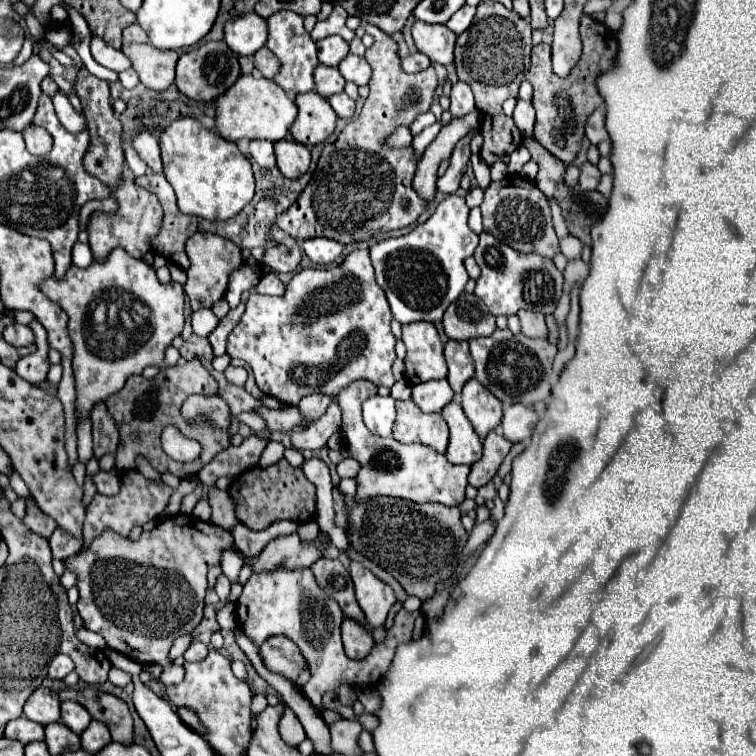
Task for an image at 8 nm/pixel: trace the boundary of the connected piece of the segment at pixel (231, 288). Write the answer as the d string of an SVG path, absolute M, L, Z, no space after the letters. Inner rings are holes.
M249 264L239 266L239 268L231 274L229 286L227 286L227 292L225 292L225 300L229 302L229 306L235 308L235 306L239 304L239 300L241 300L241 294L243 294L245 290L255 288L257 282L259 282L259 276L251 270Z

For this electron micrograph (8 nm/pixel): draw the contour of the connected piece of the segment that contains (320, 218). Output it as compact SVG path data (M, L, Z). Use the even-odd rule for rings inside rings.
M368 24L365 29L375 38L375 44L365 54L369 66L373 68L373 76L369 80L371 94L365 100L361 114L347 124L341 136L333 144L325 144L311 182L301 192L297 202L277 218L277 226L295 240L317 236L331 238L341 244L369 240L377 232L389 232L413 224L429 206L413 188L413 176L419 162L413 146L391 150L383 148L381 142L399 124L409 126L419 112L429 110L437 88L435 70L430 65L423 72L407 74L401 68L399 44L376 26ZM411 90L417 90L419 94L415 104L407 102ZM401 198L411 198L411 208L401 208Z

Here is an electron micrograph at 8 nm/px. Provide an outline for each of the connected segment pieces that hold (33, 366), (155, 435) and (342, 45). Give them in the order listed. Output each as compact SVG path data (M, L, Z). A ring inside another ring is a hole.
M35 318L33 322L29 322L29 328L35 332L37 352L21 358L21 360L17 362L17 366L15 366L15 372L17 372L23 380L27 380L27 382L31 382L31 384L41 384L41 382L45 382L47 372L49 372L47 332L45 332L45 328L39 324L37 318Z
M199 358L187 360L187 362L171 366L171 368L165 366L165 368L161 368L161 372L153 380L147 380L143 376L131 376L121 392L107 398L107 410L115 418L117 430L121 434L117 456L115 456L117 472L137 470L137 462L135 462L137 454L143 454L147 458L147 462L157 472L169 472L169 474L175 474L181 480L189 478L189 476L195 476L203 468L203 464L207 464L217 452L225 450L231 444L231 434L229 434L229 430L197 430L197 428L185 426L185 418L181 416L181 404L191 394L213 394L215 388L217 388L217 380L211 376L211 372L205 370L205 366L201 364ZM165 414L167 414L167 418L165 418ZM165 426L175 426L187 438L193 438L193 440L201 442L203 452L201 452L197 462L181 464L181 462L175 462L173 458L169 458L163 452L161 432L163 432Z
M327 36L317 42L317 48L323 66L337 66L349 54L349 44L341 36Z

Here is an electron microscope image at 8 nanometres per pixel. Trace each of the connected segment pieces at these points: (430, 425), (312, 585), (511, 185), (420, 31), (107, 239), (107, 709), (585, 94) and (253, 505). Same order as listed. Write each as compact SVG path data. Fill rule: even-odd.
M413 400L397 402L397 420L393 438L401 444L421 442L445 454L449 442L449 428L441 414L425 414Z
M277 568L273 572L253 574L237 600L237 620L241 630L253 644L261 644L269 636L285 634L289 636L301 650L307 660L311 678L301 686L303 696L317 708L323 710L323 696L327 692L337 692L339 686L371 686L375 688L381 676L391 668L395 650L399 644L407 644L415 638L415 614L417 614L417 634L425 630L421 612L401 610L395 616L395 624L389 630L387 638L381 644L375 644L371 654L363 660L349 660L341 646L341 620L343 614L333 600L323 598L323 590L317 586L313 572L309 568L287 572L285 568Z
M509 174L501 182L491 182L489 190L485 190L485 200L481 204L483 212L483 228L485 232L493 234L503 244L515 248L517 252L535 252L553 260L559 250L559 240L553 228L549 198L531 182L517 174Z
M415 22L413 24L413 40L425 56L431 58L431 62L437 64L453 64L453 46L457 40L457 34L451 32L445 24L423 24Z
M121 176L119 184L111 188L111 198L117 202L117 210L113 214L97 210L89 216L87 232L89 232L89 246L93 250L93 256L97 260L105 260L105 256L117 246L125 248L135 258L143 258L147 252L153 252L151 244L159 234L163 222L163 208L159 200L155 200L155 196L151 196L151 192L147 192L145 188L139 188L133 176L131 178Z
M65 688L59 690L59 698L61 702L73 700L85 706L93 720L99 720L109 728L113 742L121 742L125 746L131 746L135 742L131 710L127 702L123 702L121 698L101 692L97 688L81 688L81 690Z
M583 16L581 36L583 36L581 60L567 78L559 78L551 70L551 46L549 44L533 46L531 70L525 74L525 78L533 84L533 90L535 90L533 94L533 106L537 110L535 138L565 164L571 164L579 154L581 140L585 136L583 128L585 128L589 114L605 102L603 96L599 94L597 80L601 74L613 68L617 60L617 34L609 30L605 24L595 22L591 16Z
M279 460L277 464L271 464L267 468L253 466L233 478L231 500L235 504L237 520L251 530L265 530L279 520L309 522L317 514L315 486L305 478L301 468L293 468L287 460Z

